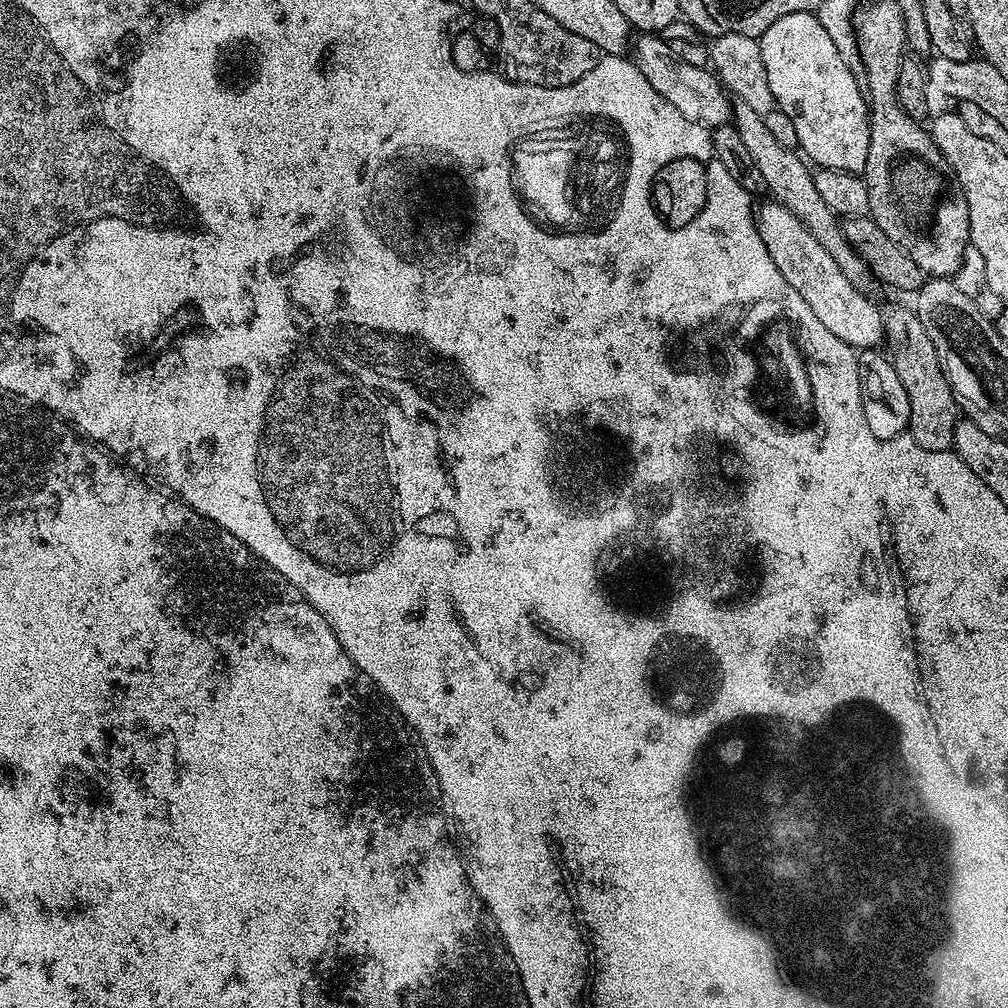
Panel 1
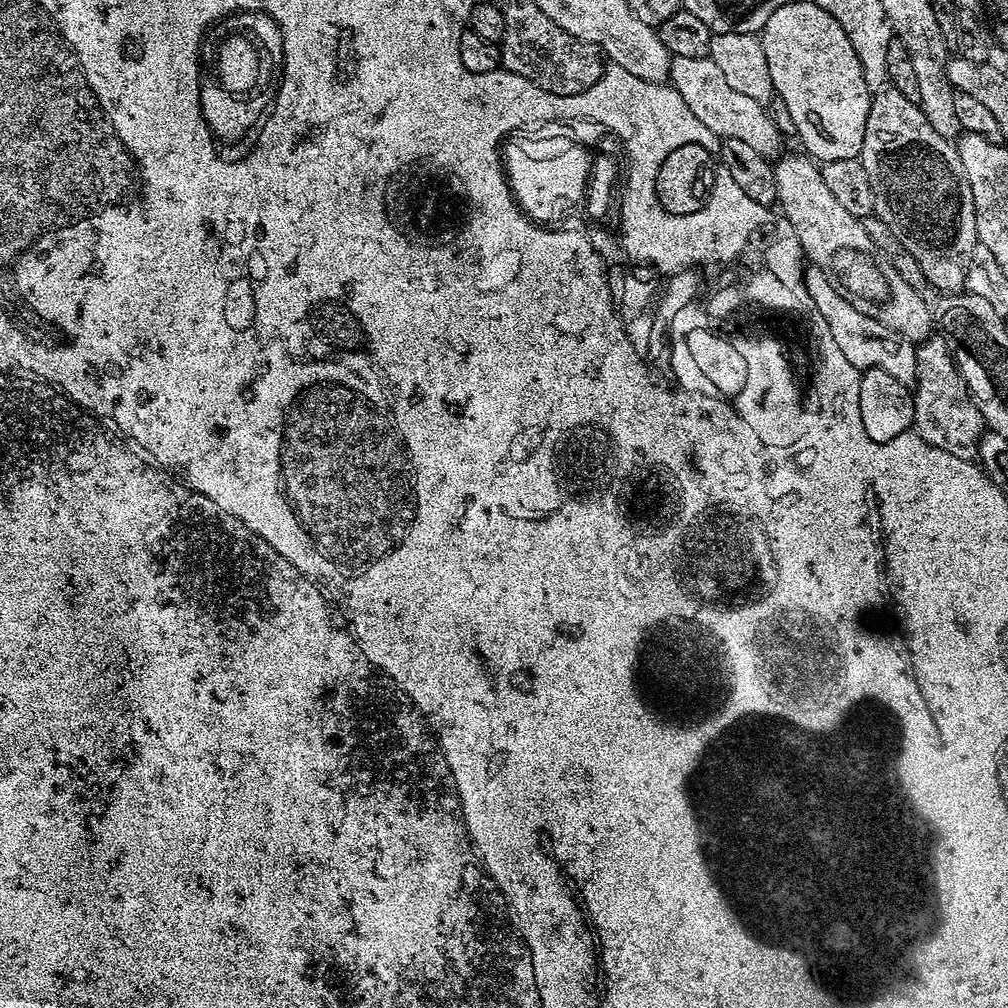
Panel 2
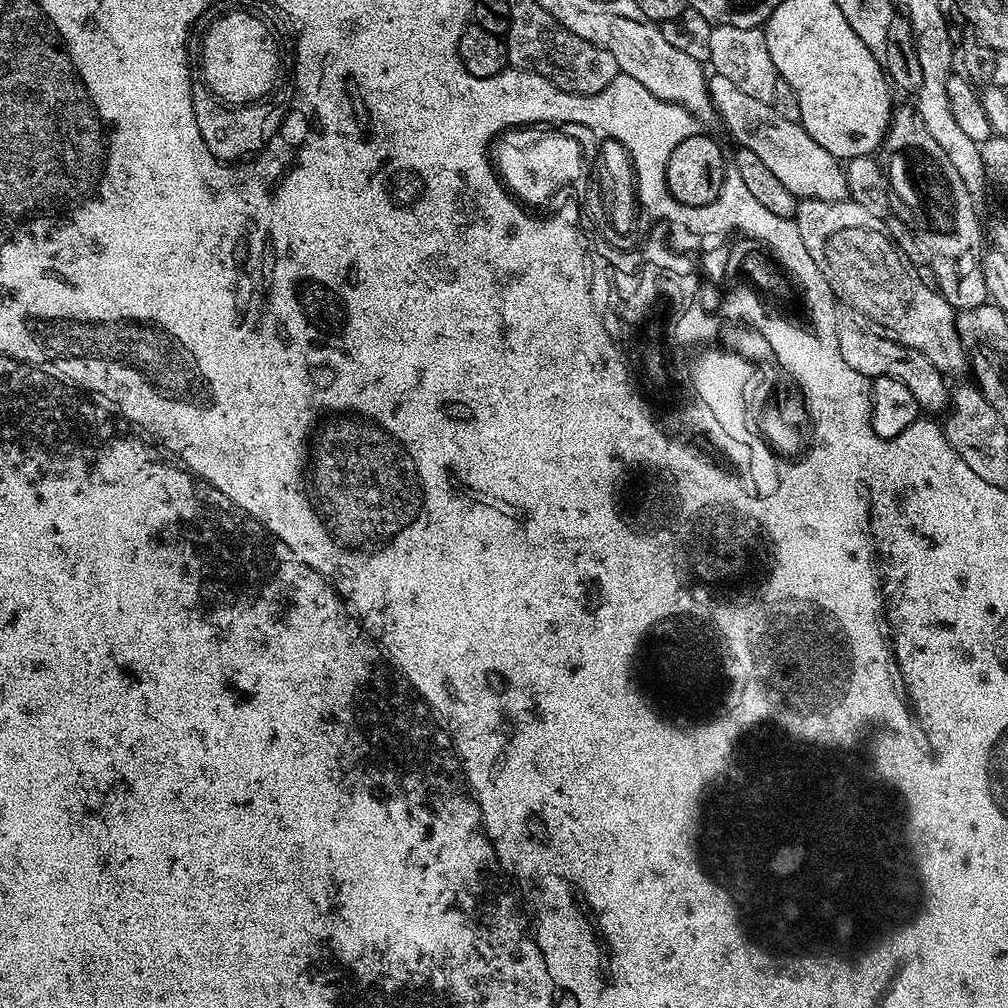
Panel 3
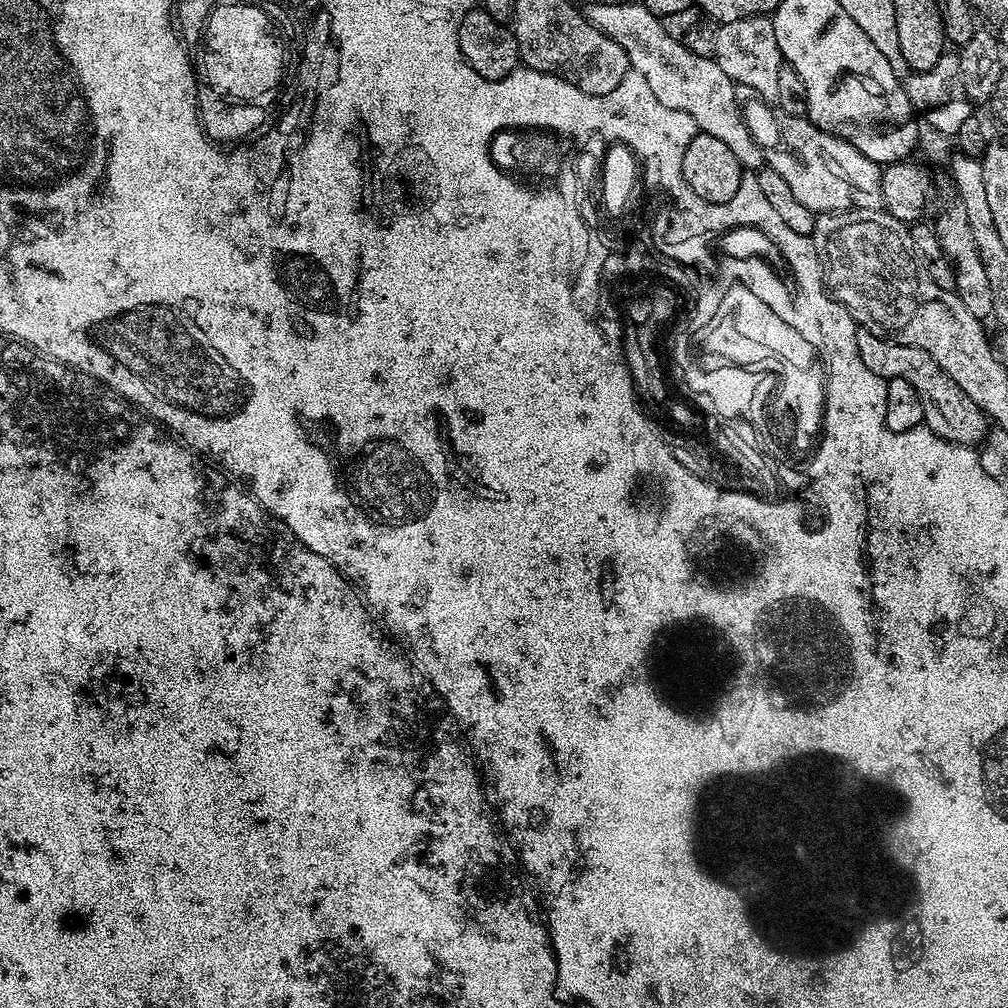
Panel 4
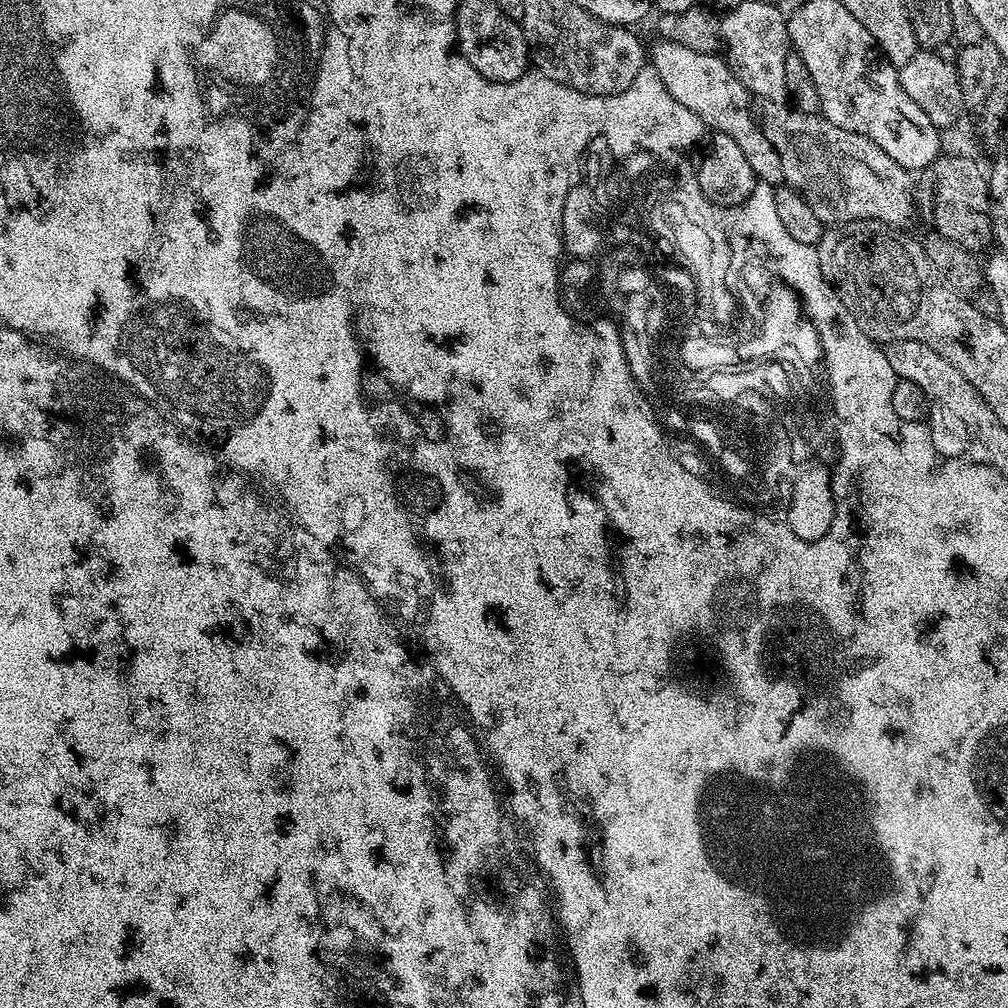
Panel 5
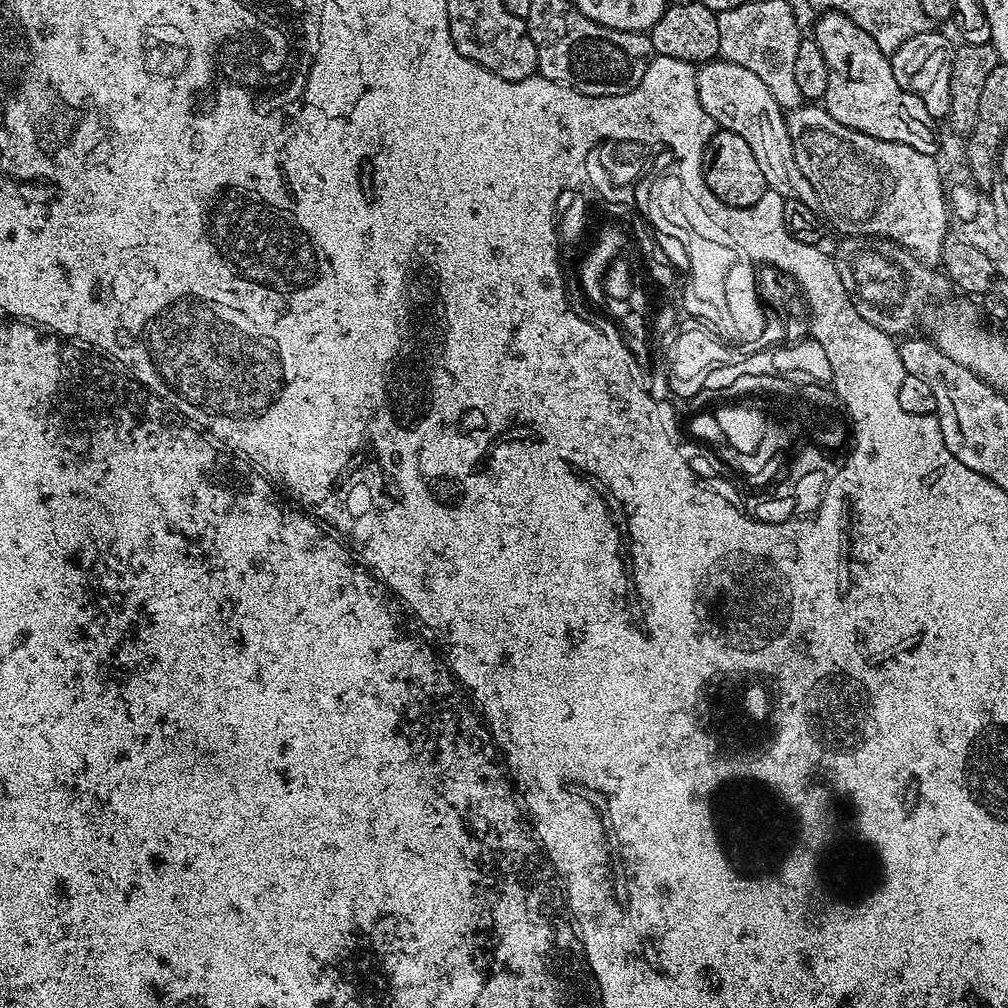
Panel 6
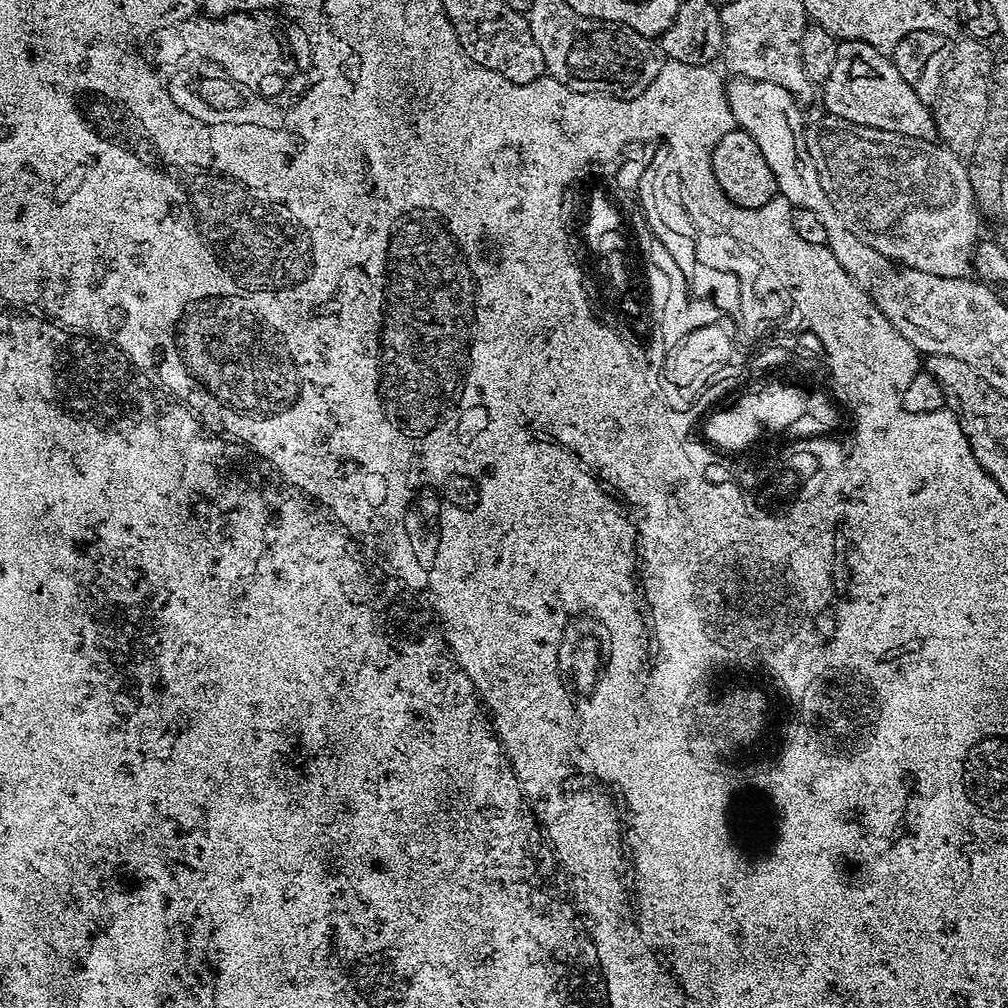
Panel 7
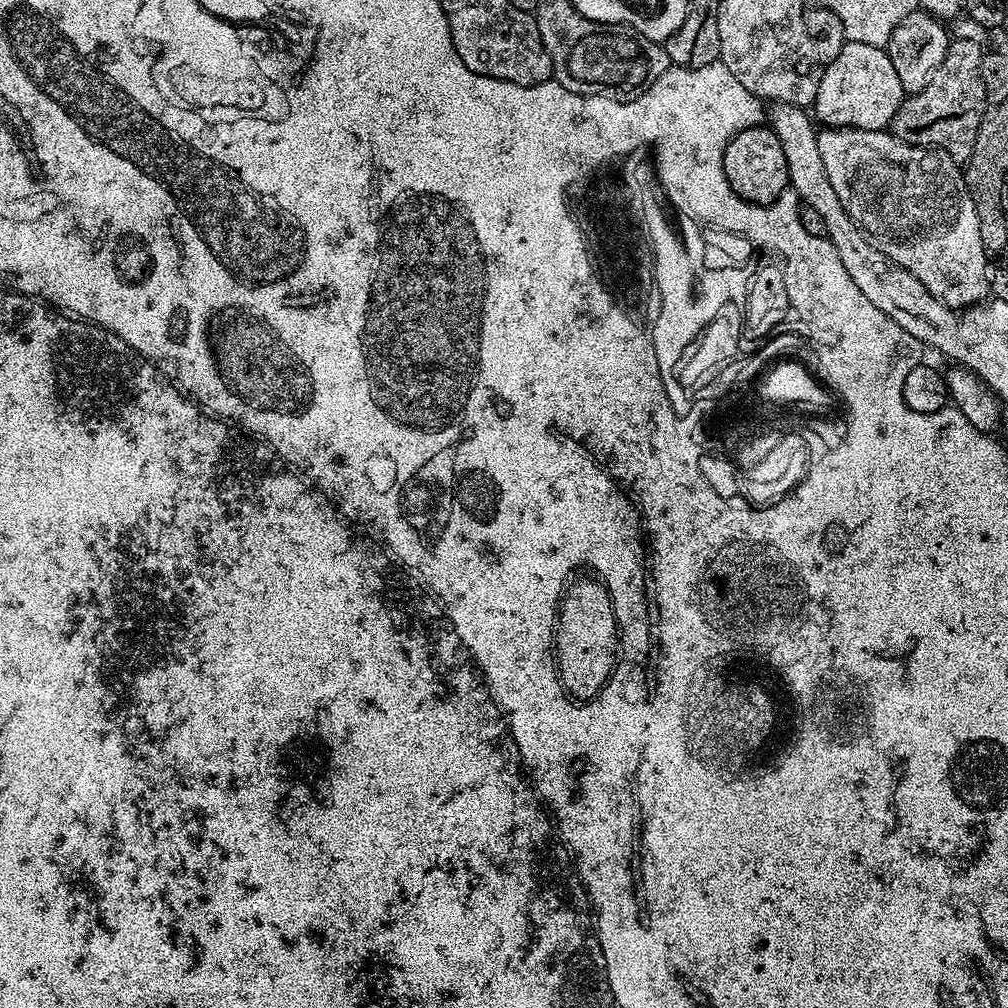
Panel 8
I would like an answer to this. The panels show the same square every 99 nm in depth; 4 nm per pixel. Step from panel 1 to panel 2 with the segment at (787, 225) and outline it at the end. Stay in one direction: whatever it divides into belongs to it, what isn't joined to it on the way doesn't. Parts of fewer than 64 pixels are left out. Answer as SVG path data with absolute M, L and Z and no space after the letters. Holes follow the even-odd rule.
M808 266L802 272L803 283L814 300L814 306L818 306L818 314L826 318L826 326L830 330L830 335L834 337L834 346L846 354L846 362L850 362L858 369L877 368L886 370L886 374L891 374L893 378L898 378L898 382L912 386L916 383L916 350L917 345L913 341L905 340L896 332L889 332L880 324L873 324L869 321L862 310L854 310L842 294L830 281L828 275L821 268Z

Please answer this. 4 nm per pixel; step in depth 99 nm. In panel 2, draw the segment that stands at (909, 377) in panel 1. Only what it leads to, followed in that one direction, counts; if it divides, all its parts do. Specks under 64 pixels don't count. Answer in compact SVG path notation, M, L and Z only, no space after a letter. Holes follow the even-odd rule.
M929 338L916 350L916 383L914 385L914 430L930 446L938 446L938 450L946 450L946 454L954 454L954 458L975 461L978 456L978 445L986 431L986 425L978 406L968 392L966 382L948 351L947 344L940 338Z

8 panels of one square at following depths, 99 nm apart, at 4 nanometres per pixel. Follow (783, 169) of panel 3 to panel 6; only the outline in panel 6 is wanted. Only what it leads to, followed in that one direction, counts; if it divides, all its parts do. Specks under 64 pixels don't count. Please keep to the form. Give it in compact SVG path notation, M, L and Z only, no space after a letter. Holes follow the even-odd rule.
M801 106L791 109L787 113L786 119L790 142L794 146L794 162L798 162L798 170L802 170L802 174L806 174L806 182L810 182L810 186L814 188L819 211L831 227L833 224L844 236L863 234L865 236L880 236L884 240L895 240L897 244L913 252L917 260L922 261L922 263L929 266L936 266L941 263L944 254L944 242L950 236L950 205L946 195L946 183L944 184L943 178L940 177L940 168L936 165L938 162L936 156L927 156L905 144L886 142L882 138L874 138L870 134L850 130L850 126L842 126L842 122L834 122L834 118L830 118L828 109L823 106Z

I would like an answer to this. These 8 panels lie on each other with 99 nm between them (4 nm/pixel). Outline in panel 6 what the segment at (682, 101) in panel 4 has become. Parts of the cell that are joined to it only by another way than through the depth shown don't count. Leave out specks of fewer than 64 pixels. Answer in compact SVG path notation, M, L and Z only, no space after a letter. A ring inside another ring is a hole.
M717 58L707 64L699 65L696 72L696 89L698 102L702 102L702 110L710 114L710 118L723 131L742 134L754 159L762 170L762 178L766 178L769 189L777 197L784 200L806 202L806 206L816 208L816 195L810 182L806 182L806 174L798 170L798 162L794 162L794 146L790 142L788 122L785 109L766 90L766 82L758 78L758 74L746 70L746 66L738 66L734 62Z

